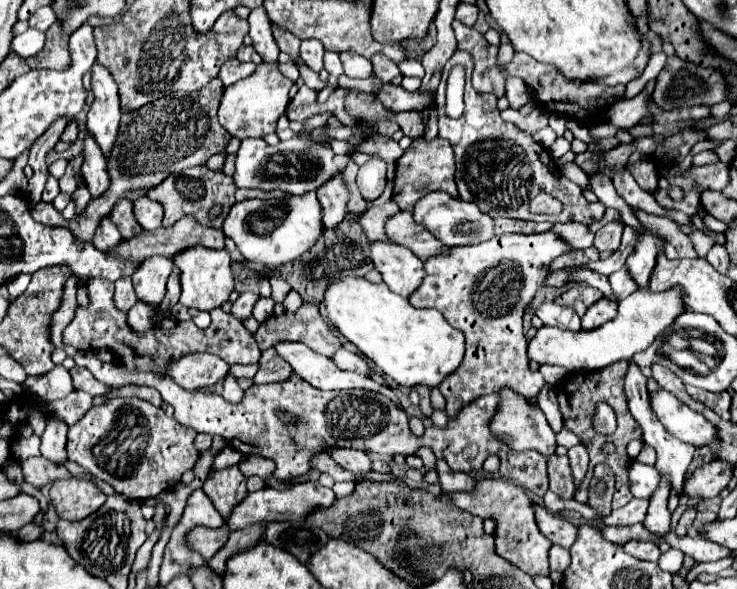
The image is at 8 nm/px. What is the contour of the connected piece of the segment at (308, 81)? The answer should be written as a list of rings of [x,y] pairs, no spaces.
[[[300,62],[297,64],[301,78],[308,87],[321,91],[327,85],[327,81],[321,81],[318,73],[312,71],[304,63]]]

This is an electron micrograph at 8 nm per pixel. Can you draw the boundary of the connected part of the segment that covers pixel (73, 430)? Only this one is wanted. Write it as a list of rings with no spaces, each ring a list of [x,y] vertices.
[[[116,397],[116,399],[108,399],[102,405],[92,405],[86,411],[86,415],[68,429],[66,453],[70,461],[78,463],[94,477],[110,483],[116,493],[130,499],[138,499],[138,497],[148,499],[174,487],[180,481],[182,473],[194,467],[198,459],[194,437],[196,437],[194,429],[180,425],[174,417],[168,417],[160,407],[140,397],[128,397],[128,399]]]

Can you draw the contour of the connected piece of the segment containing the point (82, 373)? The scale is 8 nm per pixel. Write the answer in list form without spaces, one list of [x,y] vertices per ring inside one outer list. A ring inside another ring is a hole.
[[[72,367],[70,375],[72,375],[74,389],[80,389],[80,391],[86,391],[86,393],[92,393],[92,395],[108,393],[108,389],[104,385],[100,385],[100,381],[96,381],[96,377],[92,377],[92,373],[84,367]]]

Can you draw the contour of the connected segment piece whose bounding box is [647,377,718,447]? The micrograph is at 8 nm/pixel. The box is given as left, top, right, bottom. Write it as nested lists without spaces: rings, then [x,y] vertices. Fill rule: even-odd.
[[[653,377],[647,379],[647,389],[652,397],[652,409],[670,435],[694,447],[708,447],[718,441],[718,431],[704,415],[692,411],[672,393],[658,387]]]

